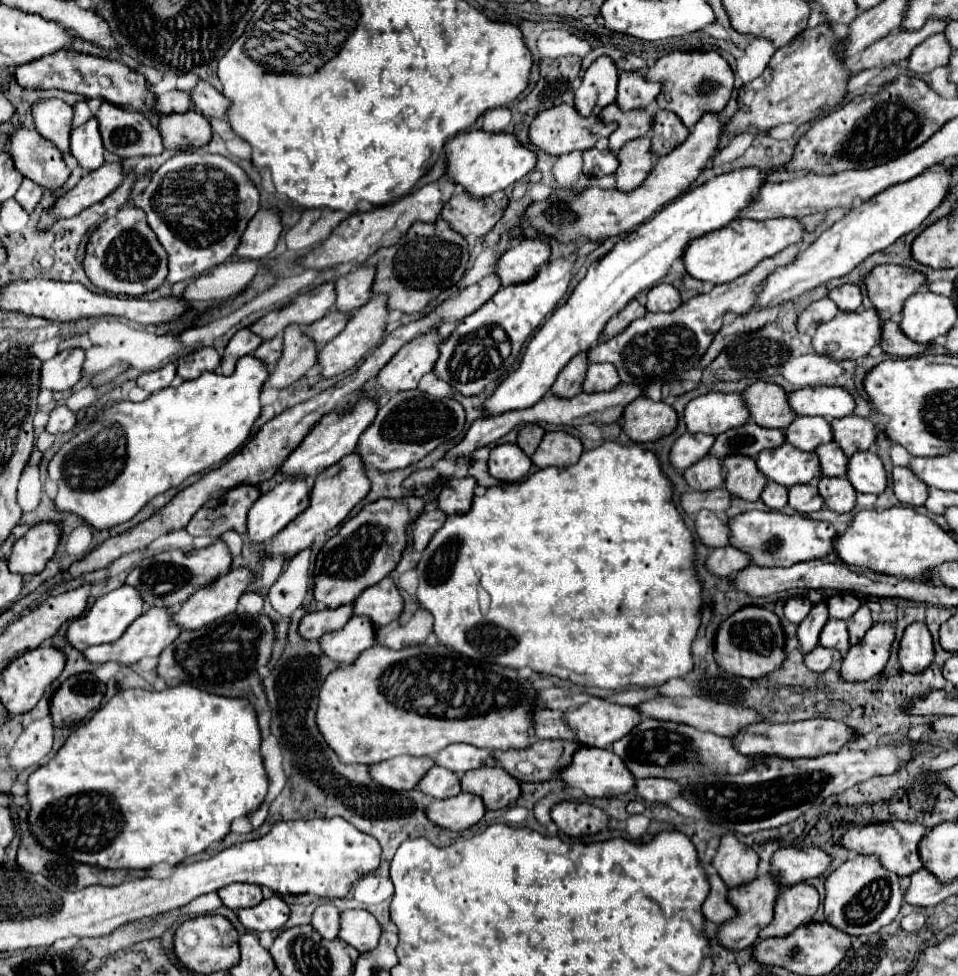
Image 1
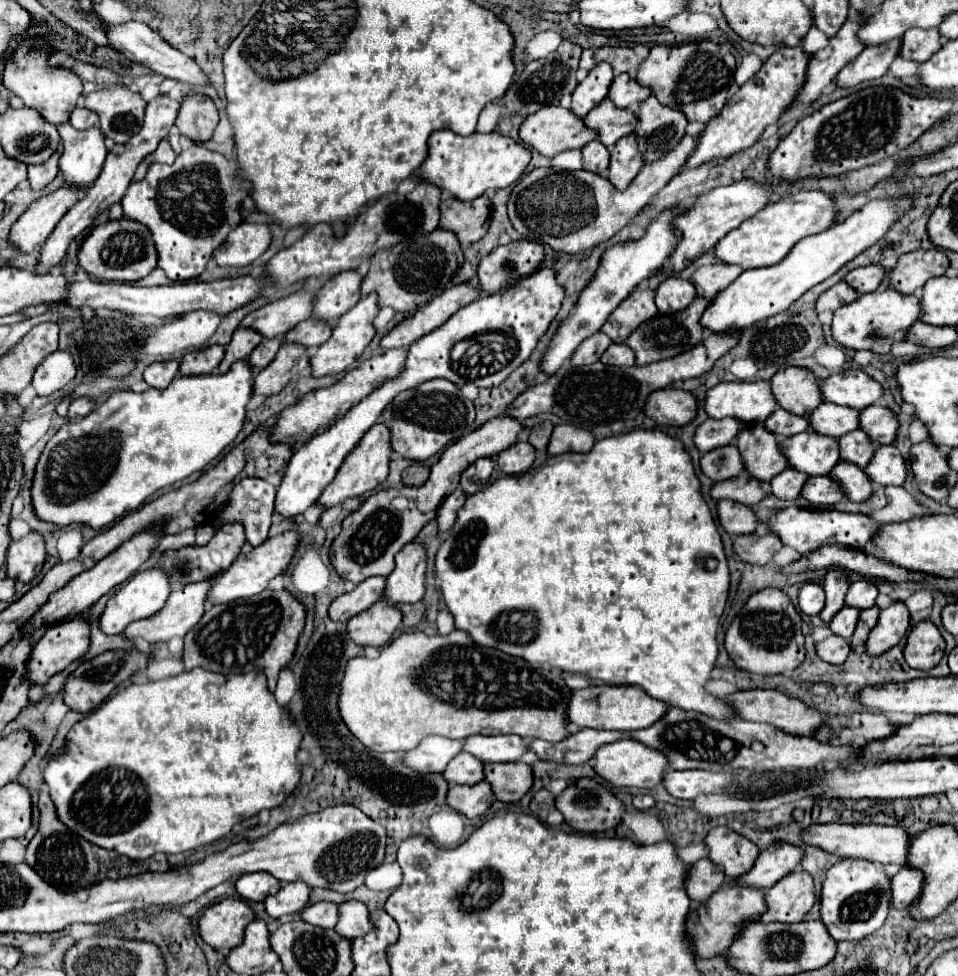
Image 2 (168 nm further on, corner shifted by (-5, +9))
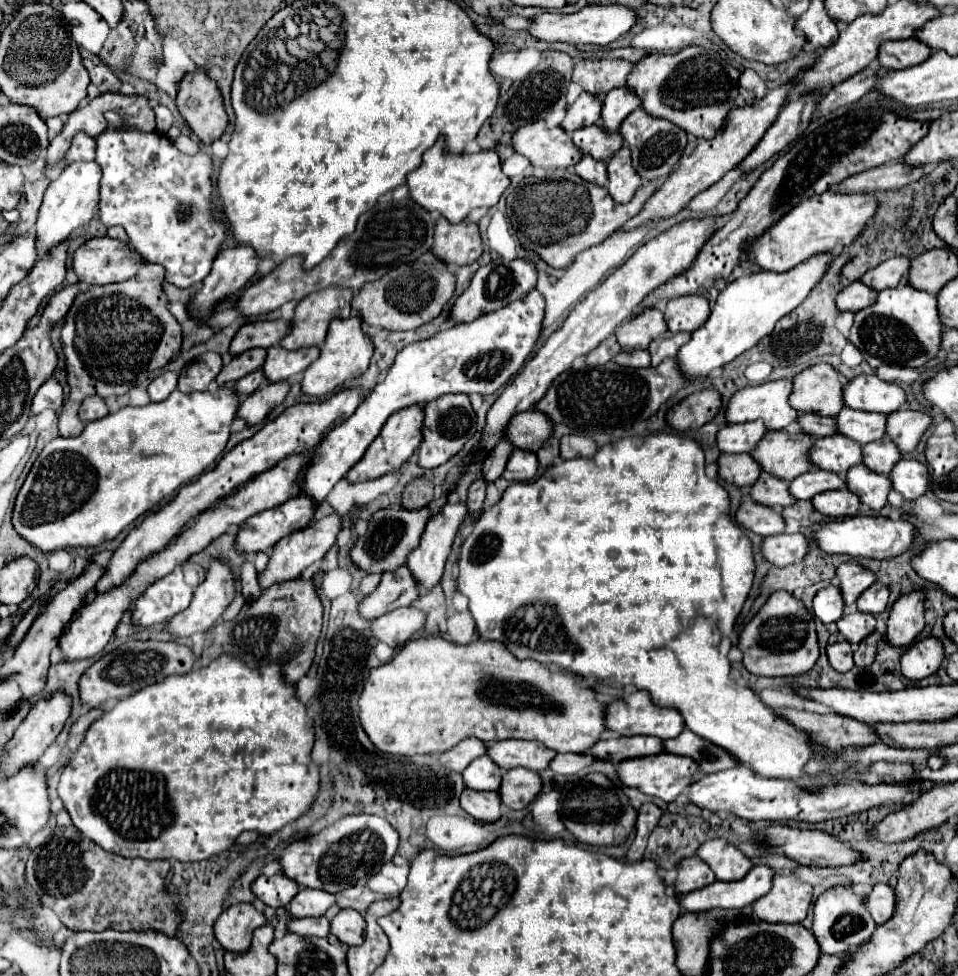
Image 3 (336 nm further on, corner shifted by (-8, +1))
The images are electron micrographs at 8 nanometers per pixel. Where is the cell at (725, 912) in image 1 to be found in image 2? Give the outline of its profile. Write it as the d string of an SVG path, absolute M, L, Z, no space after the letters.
M700 859L690 867L688 879L686 879L686 889L692 901L706 903L710 893L718 891L720 885L724 883L724 873L722 869L712 863L710 859Z

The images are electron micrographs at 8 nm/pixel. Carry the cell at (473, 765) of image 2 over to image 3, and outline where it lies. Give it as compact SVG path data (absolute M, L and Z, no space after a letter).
M487 755L479 757L463 771L465 785L477 791L497 791L501 787L501 779L503 779L503 769L495 765L493 759Z

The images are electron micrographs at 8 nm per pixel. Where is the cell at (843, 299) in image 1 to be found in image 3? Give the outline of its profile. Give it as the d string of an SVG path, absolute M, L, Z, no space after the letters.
M891 257L881 265L877 265L875 269L871 269L869 273L865 273L861 281L877 291L883 291L889 287L897 287L907 269L909 269L909 257Z

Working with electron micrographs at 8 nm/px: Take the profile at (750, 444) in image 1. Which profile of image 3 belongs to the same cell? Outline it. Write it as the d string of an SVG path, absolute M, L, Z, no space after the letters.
M799 413L799 425L805 433L813 437L827 437L837 433L837 421L835 417L821 417L817 413Z

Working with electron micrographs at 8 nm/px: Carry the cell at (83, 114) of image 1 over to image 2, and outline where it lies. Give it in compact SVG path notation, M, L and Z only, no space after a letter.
M76 107L74 113L72 113L72 117L70 117L70 125L72 125L74 129L80 129L80 131L90 129L90 127L98 125L98 115L96 115L94 111L90 111L90 109Z

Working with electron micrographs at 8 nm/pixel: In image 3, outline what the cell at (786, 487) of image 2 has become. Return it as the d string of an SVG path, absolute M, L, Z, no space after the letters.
M813 467L809 473L803 473L797 479L793 479L789 491L793 491L793 497L797 499L813 499L817 493L841 487L845 487L845 479L841 475Z

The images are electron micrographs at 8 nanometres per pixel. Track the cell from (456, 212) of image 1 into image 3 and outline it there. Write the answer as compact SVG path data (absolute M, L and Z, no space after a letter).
M439 217L435 223L435 243L431 253L445 265L471 265L479 259L483 245L479 237L477 223L461 221L449 225L445 217Z

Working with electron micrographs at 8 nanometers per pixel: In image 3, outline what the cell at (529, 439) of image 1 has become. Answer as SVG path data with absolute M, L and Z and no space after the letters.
M551 437L551 439L537 451L537 459L539 459L539 463L541 463L543 467L549 467L549 465L553 465L553 463L557 461L557 457L559 457L559 439Z

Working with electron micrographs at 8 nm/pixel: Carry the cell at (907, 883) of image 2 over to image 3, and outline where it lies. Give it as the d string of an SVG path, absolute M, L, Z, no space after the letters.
M875 883L871 893L865 897L865 907L877 925L885 923L895 909L895 891L885 883Z

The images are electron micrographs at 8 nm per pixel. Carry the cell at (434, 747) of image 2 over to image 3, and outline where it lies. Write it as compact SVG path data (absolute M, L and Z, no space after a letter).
M465 739L459 745L455 745L453 749L441 753L439 755L439 761L443 765L447 765L451 771L461 773L461 771L465 771L465 767L473 759L477 759L477 757L481 757L485 753L487 753L487 745L485 743L481 743L479 739Z

